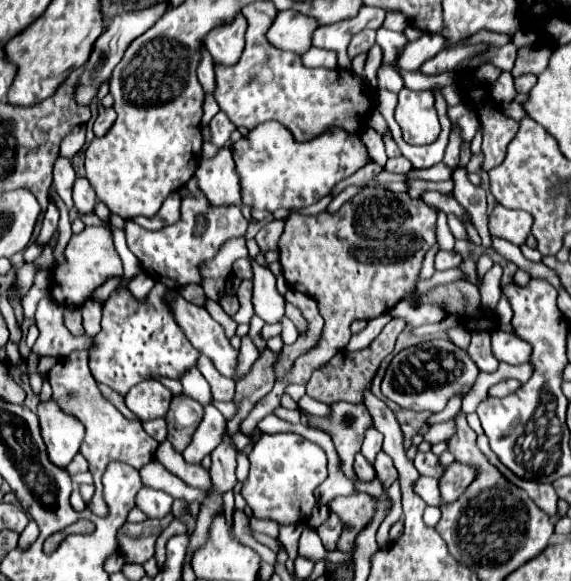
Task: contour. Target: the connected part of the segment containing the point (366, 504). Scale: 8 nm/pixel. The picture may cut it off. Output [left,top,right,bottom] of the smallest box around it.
[331,493,377,553]

